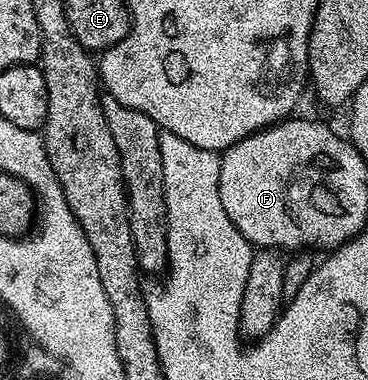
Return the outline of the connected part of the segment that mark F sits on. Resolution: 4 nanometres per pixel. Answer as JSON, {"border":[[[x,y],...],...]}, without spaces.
{"border":[[[285,119],[276,122],[275,125],[267,125],[265,129],[256,130],[220,153],[218,195],[222,195],[222,207],[226,207],[226,215],[230,215],[228,224],[254,247],[279,251],[287,251],[286,249],[292,249],[288,251],[326,251],[326,243],[316,243],[304,233],[310,225],[306,225],[306,219],[300,221],[300,217],[302,217],[302,211],[306,209],[306,203],[318,203],[314,201],[312,195],[322,191],[316,191],[316,189],[322,189],[324,185],[334,185],[334,181],[328,181],[328,175],[338,171],[338,165],[336,165],[338,159],[336,161],[332,159],[338,155],[326,153],[326,149],[322,147],[316,149],[312,141],[306,141],[308,137],[316,137],[316,135],[304,135],[304,127],[294,129],[292,120]]]}

